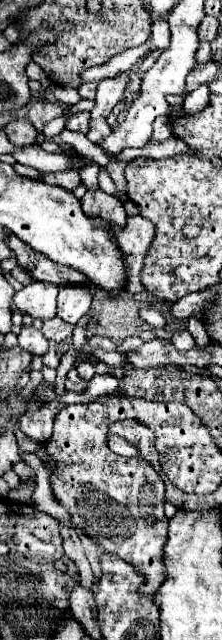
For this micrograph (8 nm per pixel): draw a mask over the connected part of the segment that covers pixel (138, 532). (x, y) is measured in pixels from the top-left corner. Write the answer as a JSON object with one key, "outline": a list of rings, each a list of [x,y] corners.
{"outline":[[[105,394],[99,396],[93,402],[87,404],[67,404],[55,414],[55,426],[53,426],[53,436],[45,444],[47,456],[55,462],[55,470],[49,470],[51,478],[51,488],[61,506],[65,506],[71,514],[71,524],[87,534],[91,540],[101,546],[103,552],[117,554],[125,562],[137,566],[141,574],[147,576],[145,592],[151,594],[155,592],[163,578],[165,578],[165,564],[163,564],[163,554],[165,554],[165,542],[167,542],[167,530],[169,530],[169,520],[163,512],[165,506],[165,482],[161,476],[155,472],[155,468],[145,462],[143,458],[127,458],[117,456],[111,452],[107,446],[105,438],[105,428],[121,418],[141,418],[141,414],[149,414],[149,418],[197,418],[195,412],[189,410],[185,404],[175,404],[175,402],[149,402],[145,398],[121,398],[121,394]]]}

